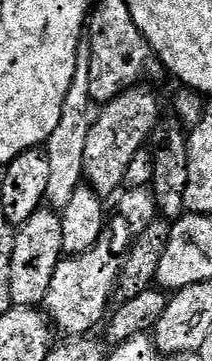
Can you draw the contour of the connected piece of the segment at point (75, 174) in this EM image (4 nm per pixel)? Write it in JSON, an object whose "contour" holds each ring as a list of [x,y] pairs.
{"contour":[[[90,44],[79,46],[77,55],[77,71],[73,75],[73,83],[69,87],[69,95],[65,95],[65,103],[61,107],[61,119],[53,135],[49,135],[45,152],[49,159],[49,187],[46,200],[56,210],[62,211],[73,199],[73,191],[84,184],[83,168],[85,167],[85,142],[89,139],[89,131],[93,120],[93,102],[89,95],[89,59],[91,58]]]}

